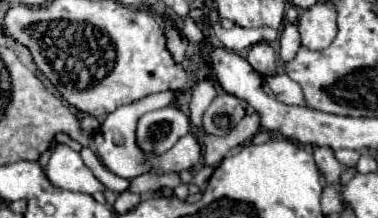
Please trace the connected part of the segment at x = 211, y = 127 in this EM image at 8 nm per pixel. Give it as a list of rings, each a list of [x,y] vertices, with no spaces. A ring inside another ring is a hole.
[[[218,94],[204,114],[204,130],[216,136],[224,136],[242,118],[244,118],[244,104],[232,94]]]

